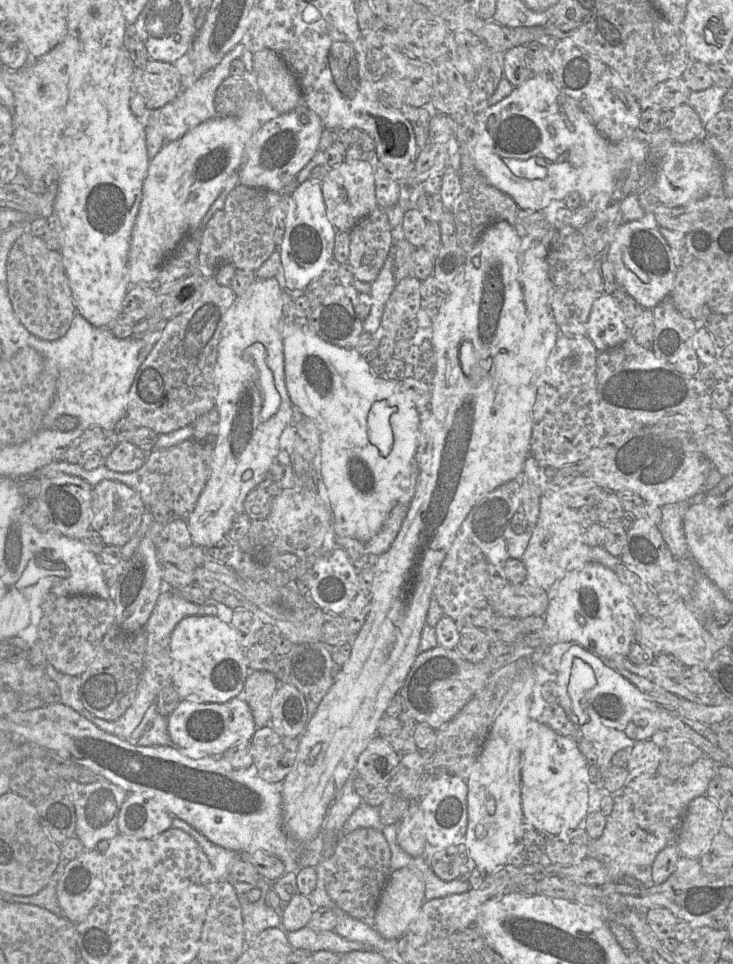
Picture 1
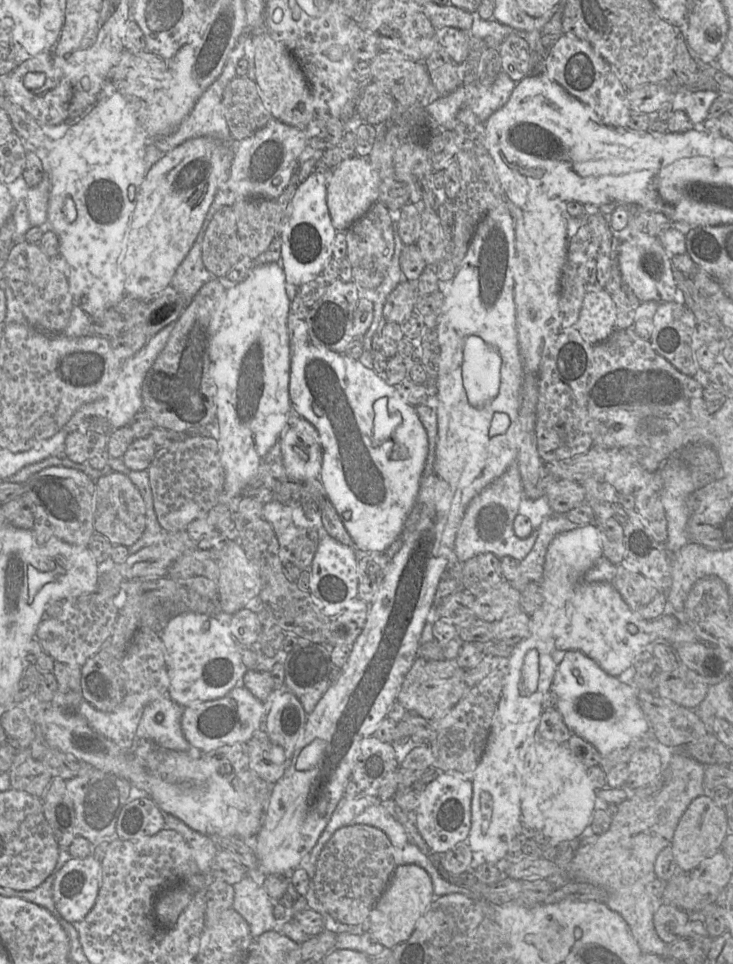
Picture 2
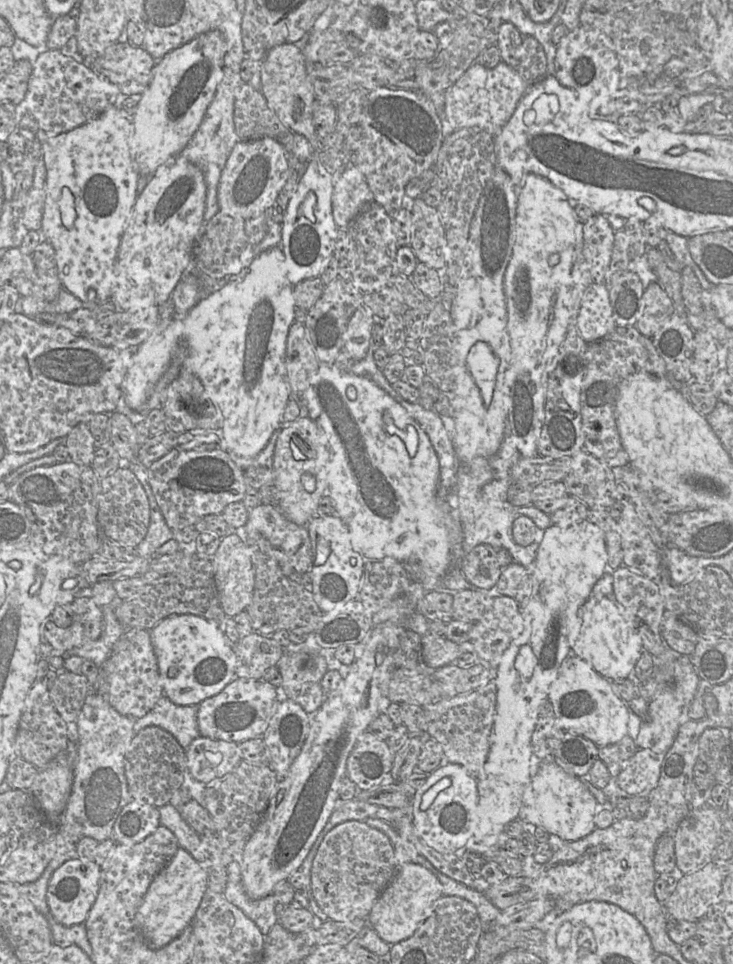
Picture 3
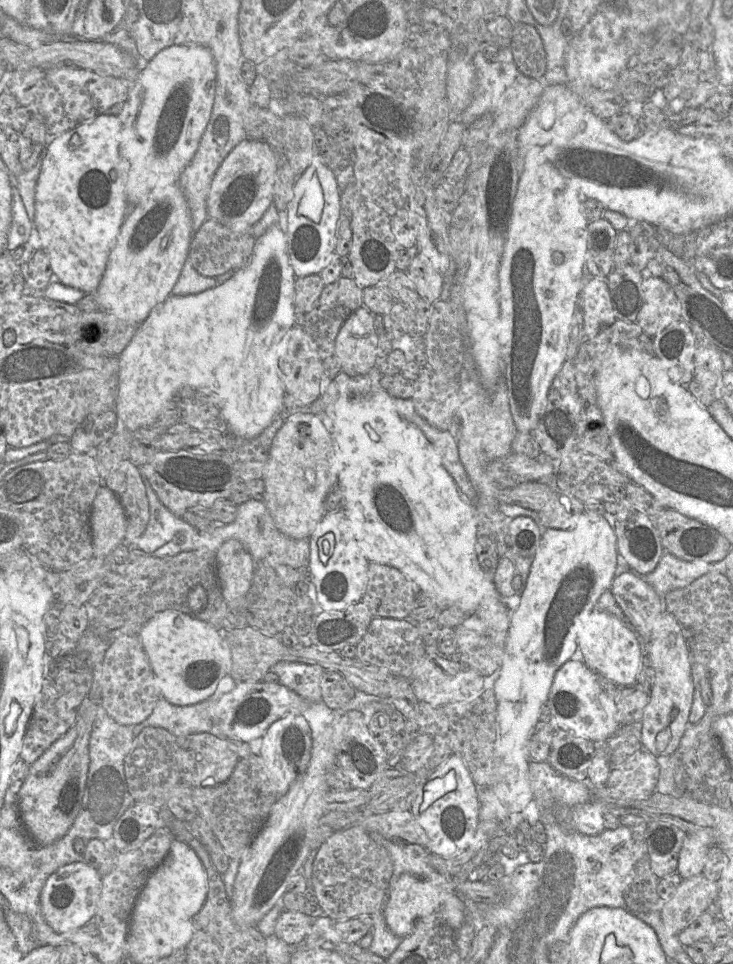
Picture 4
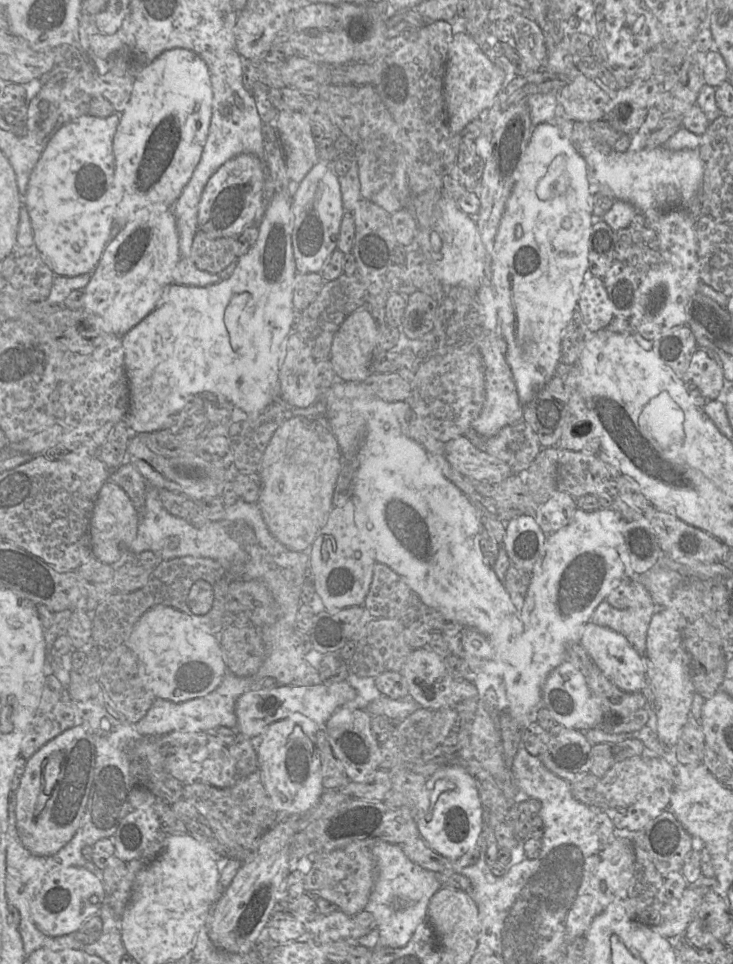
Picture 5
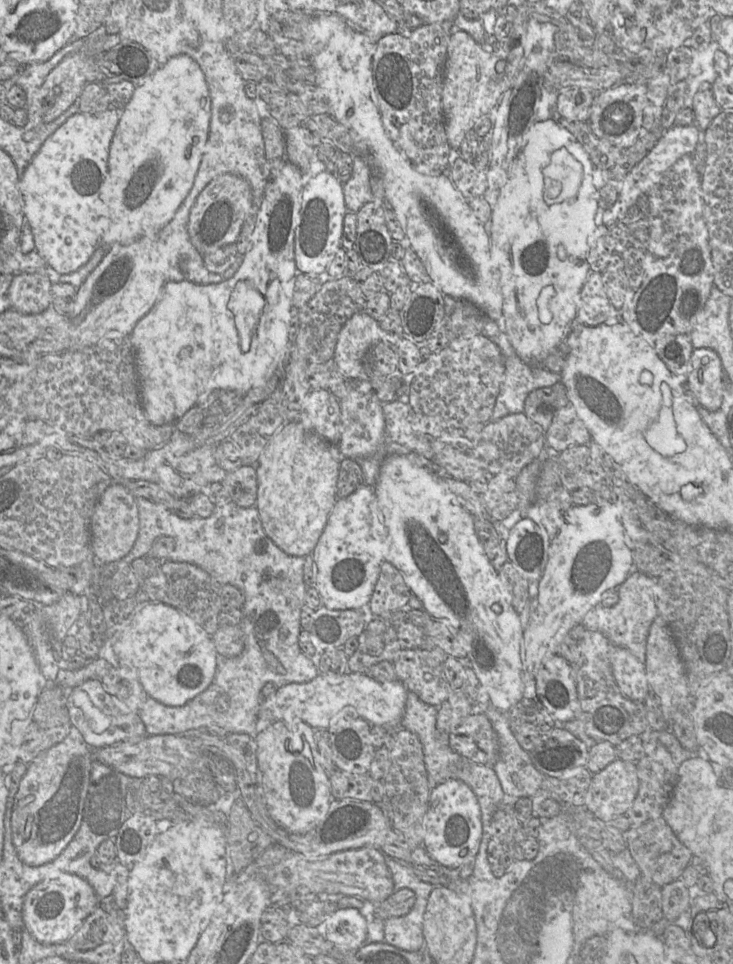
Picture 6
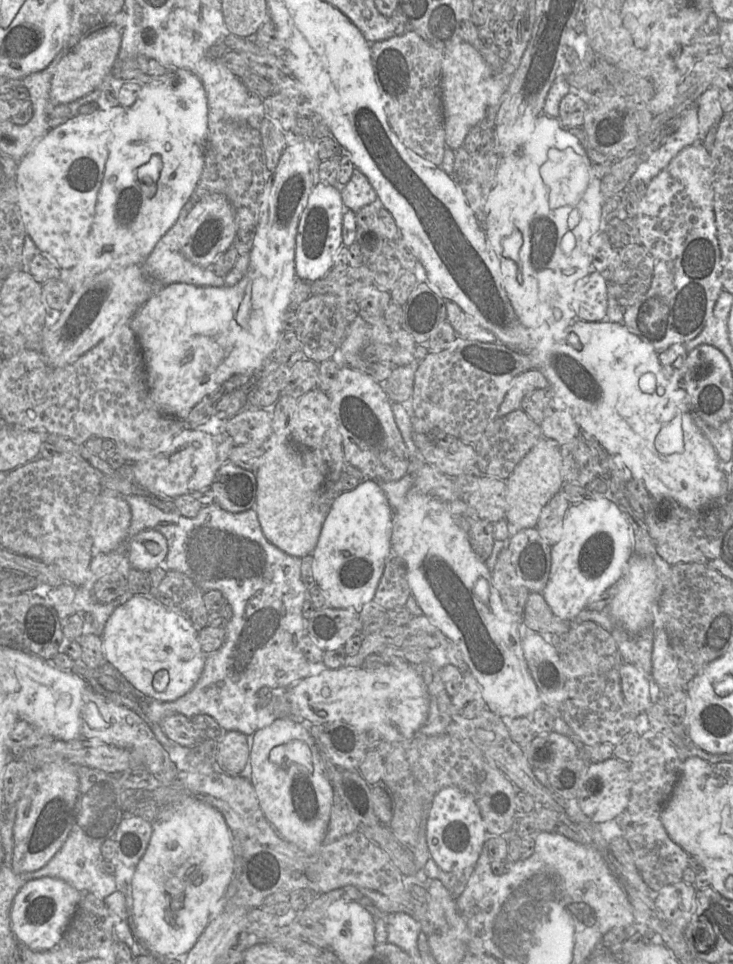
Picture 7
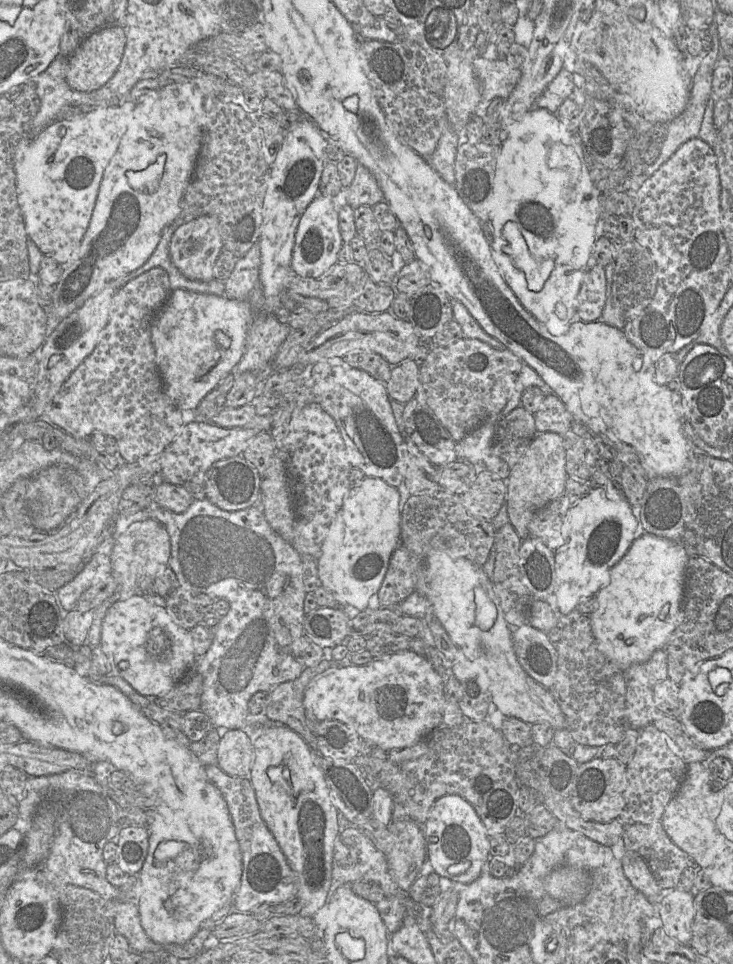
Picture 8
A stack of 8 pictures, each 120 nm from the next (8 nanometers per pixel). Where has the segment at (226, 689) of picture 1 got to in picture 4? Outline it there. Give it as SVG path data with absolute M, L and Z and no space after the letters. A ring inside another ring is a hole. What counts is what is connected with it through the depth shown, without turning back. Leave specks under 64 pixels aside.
M164 610L149 619L138 636L156 677L161 698L186 706L209 699L221 679L230 674L231 651L211 624L175 610Z

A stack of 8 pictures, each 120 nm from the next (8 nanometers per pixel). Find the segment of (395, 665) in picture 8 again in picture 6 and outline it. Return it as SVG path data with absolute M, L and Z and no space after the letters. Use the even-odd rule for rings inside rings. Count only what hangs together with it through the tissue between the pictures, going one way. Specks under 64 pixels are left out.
M351 672L347 674L319 674L314 679L305 683L289 683L280 686L269 697L262 700L260 705L260 717L274 719L276 721L302 720L311 728L325 728L332 723L337 723L355 717L356 714L364 718L371 725L396 726L404 713L408 690L404 684L397 680L380 682L369 673Z

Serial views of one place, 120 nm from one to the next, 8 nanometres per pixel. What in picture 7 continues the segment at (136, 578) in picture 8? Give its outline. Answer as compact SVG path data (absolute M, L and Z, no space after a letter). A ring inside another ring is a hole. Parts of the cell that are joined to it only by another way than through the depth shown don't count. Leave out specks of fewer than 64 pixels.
M146 529L131 539L128 560L131 568L153 570L164 566L167 553L168 545L164 535L157 530Z

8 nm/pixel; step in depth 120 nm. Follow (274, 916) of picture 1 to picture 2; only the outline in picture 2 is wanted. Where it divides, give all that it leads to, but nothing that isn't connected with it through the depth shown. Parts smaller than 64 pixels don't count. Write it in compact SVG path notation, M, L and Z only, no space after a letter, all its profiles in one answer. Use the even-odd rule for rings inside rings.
M250 870L233 885L232 907L248 923L253 940L267 931L280 932L280 927L286 922L286 920L278 920L274 917L272 898L261 886L261 878L261 872Z

